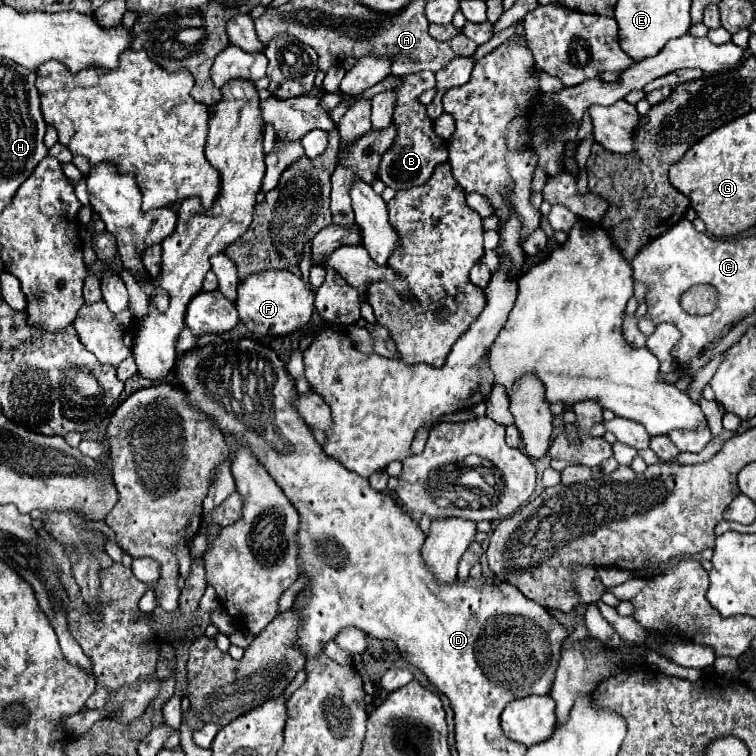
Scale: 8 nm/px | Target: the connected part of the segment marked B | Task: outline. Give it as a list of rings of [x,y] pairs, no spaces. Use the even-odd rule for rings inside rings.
[[[421,71],[409,77],[403,77],[403,83],[395,87],[397,107],[393,113],[393,123],[397,125],[397,139],[393,147],[383,155],[379,165],[379,179],[395,191],[409,189],[429,181],[433,173],[433,165],[447,161],[447,143],[441,137],[437,137],[437,133],[433,131],[433,121],[425,113],[425,105],[417,101],[417,95],[433,87],[435,87],[435,73],[431,71]]]

